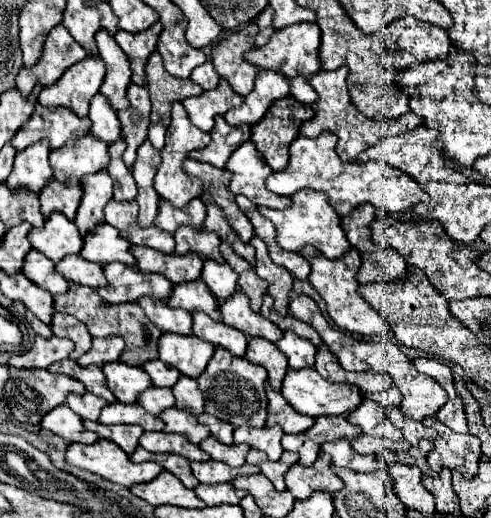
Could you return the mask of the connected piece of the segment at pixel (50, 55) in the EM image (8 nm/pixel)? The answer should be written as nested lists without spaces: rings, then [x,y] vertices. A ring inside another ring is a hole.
[[[58,24],[46,36],[40,60],[34,66],[20,68],[16,76],[16,88],[20,88],[22,94],[30,94],[36,82],[42,82],[42,86],[56,82],[56,78],[60,78],[66,68],[86,56],[88,52],[70,36],[70,32],[62,24]]]

